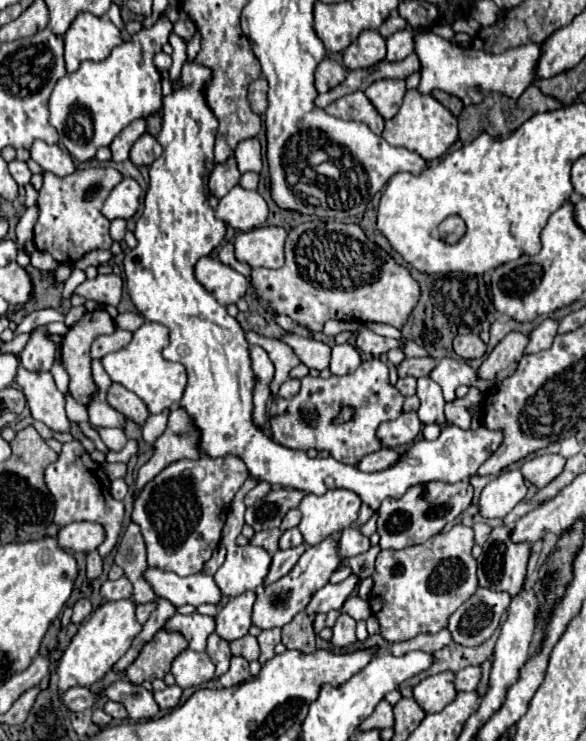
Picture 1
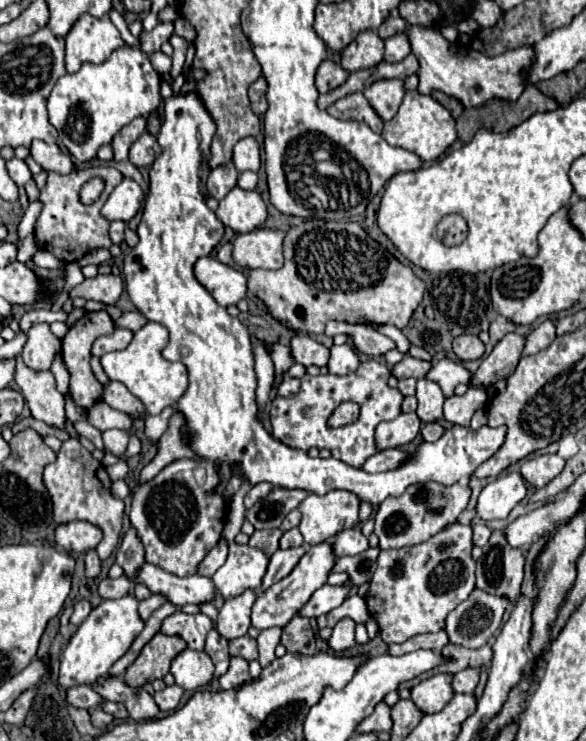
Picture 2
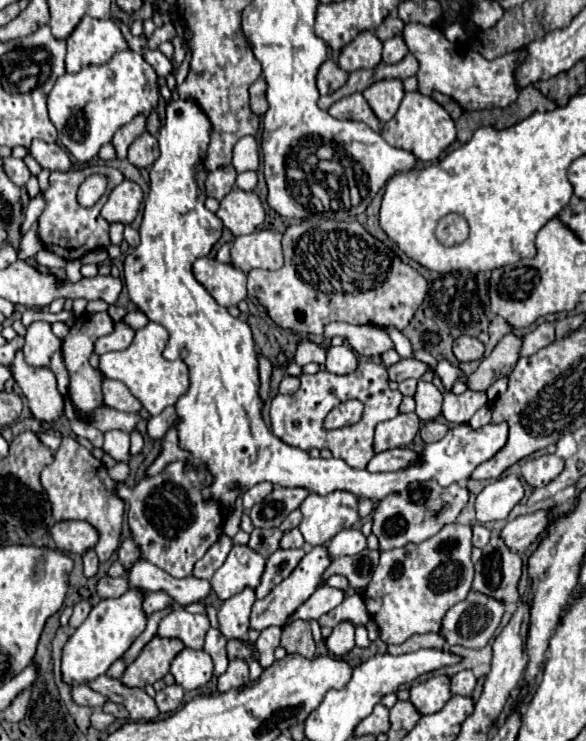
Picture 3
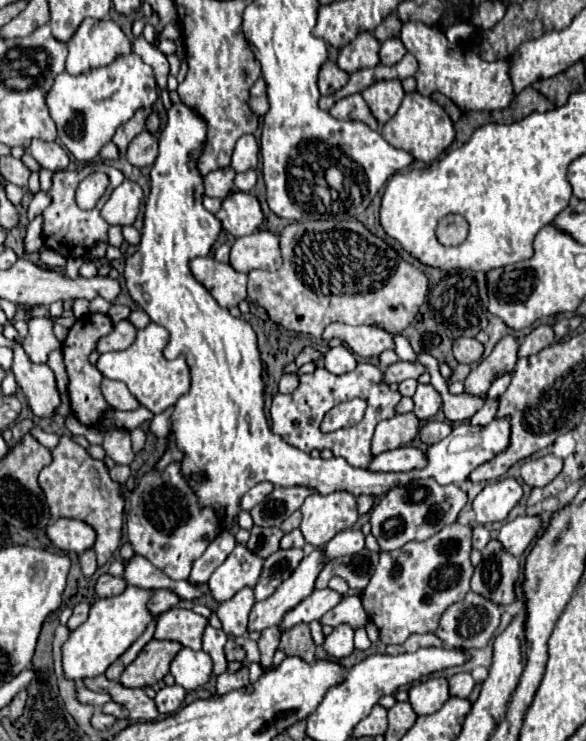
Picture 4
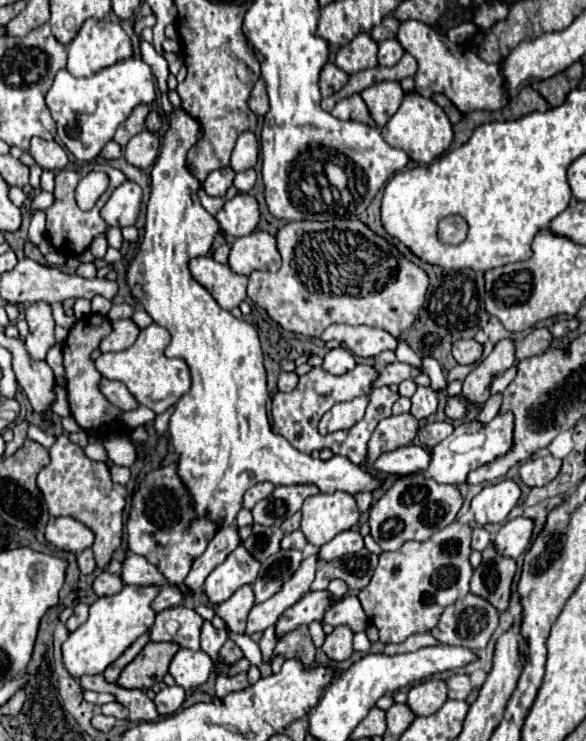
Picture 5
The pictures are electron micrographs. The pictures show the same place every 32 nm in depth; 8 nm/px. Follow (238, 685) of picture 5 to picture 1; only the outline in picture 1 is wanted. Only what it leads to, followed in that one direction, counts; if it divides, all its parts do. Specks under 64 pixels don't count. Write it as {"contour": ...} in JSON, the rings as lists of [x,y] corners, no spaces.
{"contour":[[[232,656],[230,670],[220,678],[220,684],[228,688],[228,686],[240,684],[240,682],[246,682],[248,678],[250,678],[250,672],[248,672],[248,660],[244,660],[242,656]]]}

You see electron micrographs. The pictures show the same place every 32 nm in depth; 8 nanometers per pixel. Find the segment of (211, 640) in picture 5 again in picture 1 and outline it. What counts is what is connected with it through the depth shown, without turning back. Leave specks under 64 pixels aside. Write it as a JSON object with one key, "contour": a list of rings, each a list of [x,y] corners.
{"contour":[[[212,634],[212,636],[208,638],[208,648],[206,648],[206,652],[208,652],[208,656],[212,658],[212,662],[216,664],[216,676],[218,676],[218,678],[220,678],[224,672],[228,672],[228,664],[230,664],[232,654],[230,654],[230,648],[228,648],[228,642],[226,642],[226,640],[222,640],[220,636]]]}

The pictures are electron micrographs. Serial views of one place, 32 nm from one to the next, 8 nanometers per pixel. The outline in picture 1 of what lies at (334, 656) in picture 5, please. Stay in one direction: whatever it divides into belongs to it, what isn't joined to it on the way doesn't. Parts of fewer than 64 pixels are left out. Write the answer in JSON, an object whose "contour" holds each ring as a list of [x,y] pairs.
{"contour":[[[342,612],[334,624],[334,636],[332,636],[332,644],[342,648],[346,644],[352,644],[356,640],[356,620],[352,620],[352,616],[348,616],[346,612]]]}

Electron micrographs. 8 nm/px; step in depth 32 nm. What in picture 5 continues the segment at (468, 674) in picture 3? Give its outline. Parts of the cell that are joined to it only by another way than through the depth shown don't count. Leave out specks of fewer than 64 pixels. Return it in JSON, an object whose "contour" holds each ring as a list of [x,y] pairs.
{"contour":[[[456,674],[446,684],[448,684],[448,698],[454,700],[466,700],[466,696],[472,690],[472,680],[468,674]]]}

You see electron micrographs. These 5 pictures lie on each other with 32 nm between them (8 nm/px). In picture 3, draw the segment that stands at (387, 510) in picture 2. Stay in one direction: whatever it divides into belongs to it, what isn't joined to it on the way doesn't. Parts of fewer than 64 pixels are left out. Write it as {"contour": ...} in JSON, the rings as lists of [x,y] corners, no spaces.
{"contour":[[[436,480],[426,482],[412,482],[404,492],[386,496],[374,510],[374,528],[372,532],[380,540],[380,550],[392,550],[402,548],[406,544],[418,544],[428,538],[432,538],[436,532],[440,532],[446,524],[456,522],[458,514],[468,504],[468,488],[460,484],[440,486]]]}

